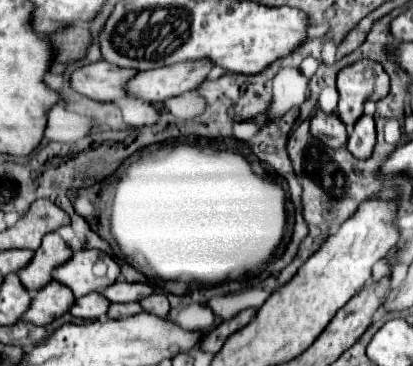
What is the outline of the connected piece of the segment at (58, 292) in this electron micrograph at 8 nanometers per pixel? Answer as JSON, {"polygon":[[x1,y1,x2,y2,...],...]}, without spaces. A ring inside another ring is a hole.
{"polygon":[[52,281,48,283,48,287,36,291,30,309,24,313,24,317,34,325,50,325,54,319,68,313,72,305,74,305,72,291,66,285]]}

